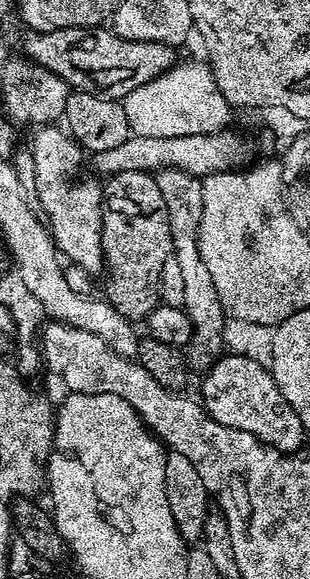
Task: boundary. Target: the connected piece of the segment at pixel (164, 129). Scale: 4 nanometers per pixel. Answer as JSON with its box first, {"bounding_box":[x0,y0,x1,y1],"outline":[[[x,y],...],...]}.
{"bounding_box":[122,60,233,139],"outline":[[[177,60],[162,75],[134,87],[122,99],[128,128],[137,137],[174,139],[178,135],[206,135],[218,133],[233,123],[233,105],[218,91],[218,83],[207,60]]]}

